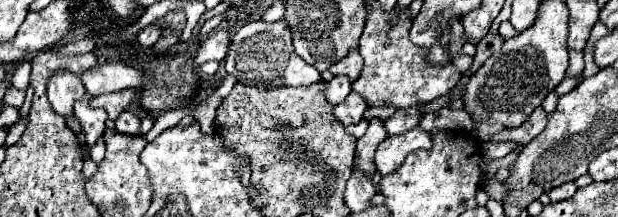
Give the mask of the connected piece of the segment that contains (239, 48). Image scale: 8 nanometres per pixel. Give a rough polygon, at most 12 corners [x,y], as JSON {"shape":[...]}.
{"shape":[[250,22],[232,36],[226,72],[248,86],[310,86],[320,72],[290,28]]}

